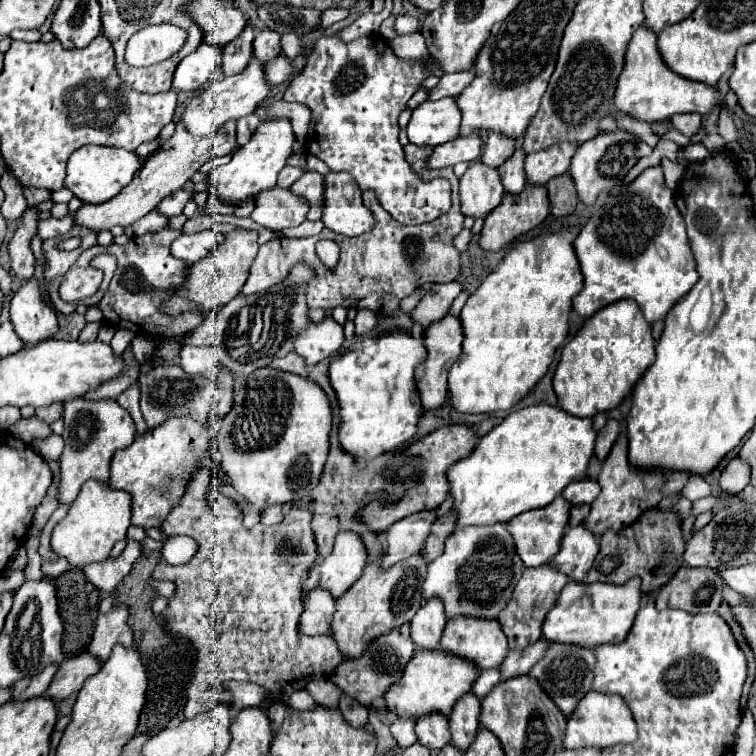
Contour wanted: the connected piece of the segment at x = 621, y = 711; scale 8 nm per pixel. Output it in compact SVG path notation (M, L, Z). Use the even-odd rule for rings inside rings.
M591 691L587 693L587 697L579 701L575 711L569 715L563 747L565 749L581 749L581 747L605 749L609 745L631 743L635 739L637 739L637 729L627 703L619 695L603 695L603 693Z

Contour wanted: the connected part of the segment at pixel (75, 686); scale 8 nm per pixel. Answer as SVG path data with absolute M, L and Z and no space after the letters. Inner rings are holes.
M89 653L69 657L59 665L45 695L53 701L63 701L73 693L79 693L83 683L89 677L93 677L93 673L97 673L99 669L101 669L101 663Z

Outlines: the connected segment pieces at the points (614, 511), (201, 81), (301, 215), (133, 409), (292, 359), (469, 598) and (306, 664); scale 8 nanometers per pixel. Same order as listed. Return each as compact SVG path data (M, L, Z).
M619 435L609 457L603 463L603 469L601 469L597 481L601 485L601 493L591 503L591 511L587 515L587 521L583 521L583 525L595 537L601 537L607 529L613 529L619 533L619 529L635 523L641 517L641 513L655 507L661 501L661 487L667 481L667 475L663 475L659 471L641 471L639 473L639 469L631 467L631 463L627 461L627 437Z
M205 41L197 47L197 51L189 53L177 65L173 77L175 91L199 91L205 87L213 71L221 65L221 49L215 45L207 45Z
M273 187L255 195L255 209L251 219L271 231L281 231L285 227L301 225L307 219L307 203L293 195L289 189Z
M135 383L133 387L125 389L115 401L117 401L123 409L127 409L129 415L133 417L135 429L137 429L135 433L137 433L137 435L143 435L143 433L147 431L147 425L145 425L145 419L143 419L143 415L141 415L141 411L139 411L139 385Z
M289 353L285 357L279 357L279 359L273 359L267 367L273 367L273 369L285 369L287 373L295 373L295 375L301 375L301 377L307 377L309 375L309 367L299 359L299 355L295 353Z
M507 523L455 529L455 533L445 541L443 555L427 567L423 599L441 599L447 619L455 619L459 615L497 619L499 611L507 605L515 585L519 583L519 573L523 573L523 561L515 553Z
M203 459L203 465L195 471L195 477L191 477L191 485L187 485L187 493L183 493L183 499L179 501L179 505L171 509L171 513L159 527L163 535L193 537L199 543L195 557L185 565L169 565L165 561L159 561L159 565L153 571L155 579L173 581L177 585L175 595L169 597L167 609L163 611L169 631L187 637L197 651L193 679L187 689L187 705L185 705L187 719L199 713L205 713L209 709L209 703L211 705L233 703L229 691L217 691L217 681L257 683L269 691L271 699L281 701L283 705L289 705L289 695L293 691L305 689L305 685L311 679L329 677L333 669L343 661L333 637L329 635L307 637L297 631L299 615L303 611L301 581L317 559L315 539L309 527L313 513L309 509L291 507L285 513L281 523L271 525L271 527L257 523L251 529L247 529L243 525L241 513L235 507L207 507L207 503L203 503L201 493L205 495L207 491L201 487L211 485L211 479L213 479L213 473L211 469L205 467L205 459Z

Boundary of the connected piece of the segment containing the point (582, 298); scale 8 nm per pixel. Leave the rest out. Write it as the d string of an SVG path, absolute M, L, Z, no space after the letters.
M661 165L645 169L629 185L603 191L599 195L597 209L591 213L589 221L581 227L579 235L575 237L573 249L583 273L583 289L573 299L573 311L585 319L615 301L633 299L641 307L645 319L653 323L657 319L663 319L679 301L679 297L687 295L689 289L697 283L695 259L685 233L685 223L675 205L673 191L663 181Z

